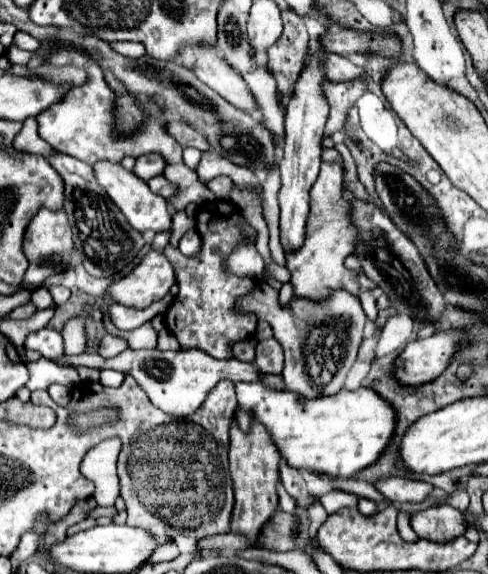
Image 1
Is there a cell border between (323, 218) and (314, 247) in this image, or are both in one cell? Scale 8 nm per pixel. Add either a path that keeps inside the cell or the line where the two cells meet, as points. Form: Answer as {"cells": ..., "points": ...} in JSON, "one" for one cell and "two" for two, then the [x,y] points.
{"cells":"one","points":[[323,238]]}

